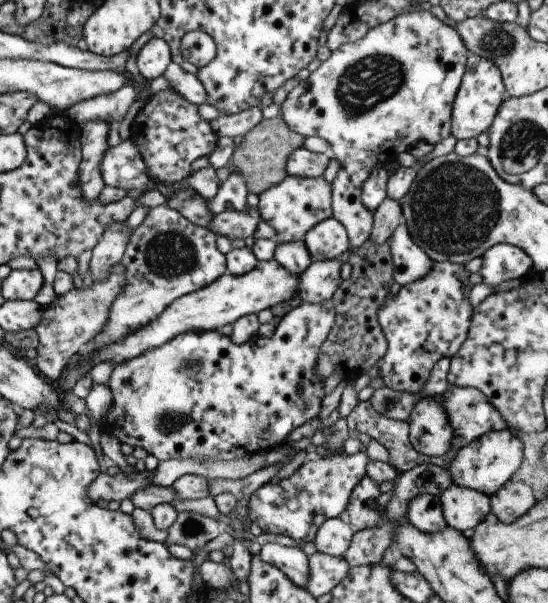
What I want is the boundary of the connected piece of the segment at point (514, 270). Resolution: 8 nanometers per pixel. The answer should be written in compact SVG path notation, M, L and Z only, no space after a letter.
M509 244L492 245L482 253L481 258L483 261L478 273L487 285L520 279L532 267L531 258L523 250Z

